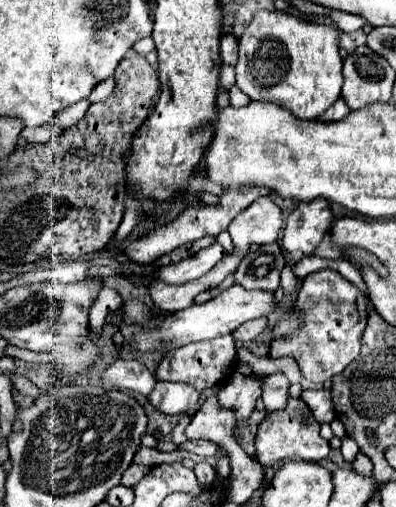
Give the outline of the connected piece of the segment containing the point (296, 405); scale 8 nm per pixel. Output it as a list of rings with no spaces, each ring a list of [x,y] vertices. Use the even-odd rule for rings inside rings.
[[[289,398],[287,408],[279,412],[269,412],[267,418],[259,424],[255,436],[255,456],[261,466],[275,466],[279,460],[305,460],[319,462],[329,454],[329,442],[319,434],[319,422],[313,418],[309,406],[301,398]]]

